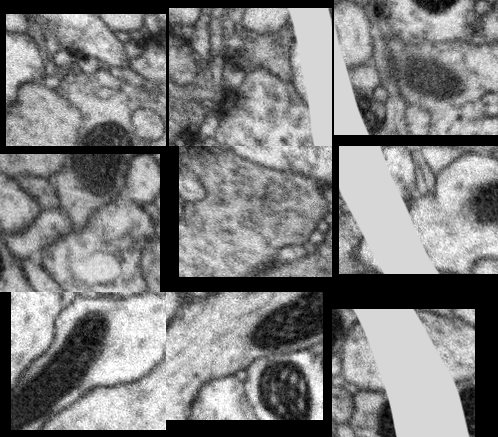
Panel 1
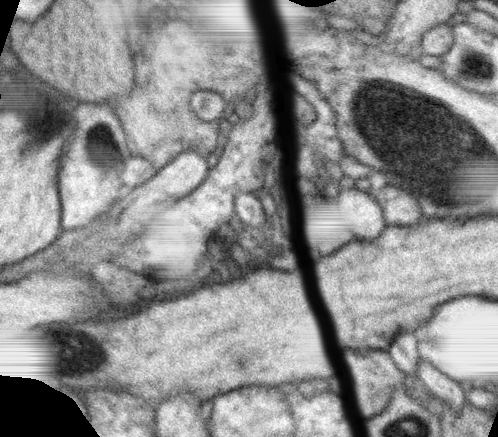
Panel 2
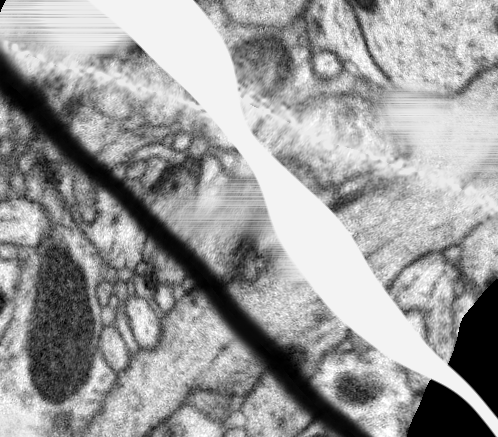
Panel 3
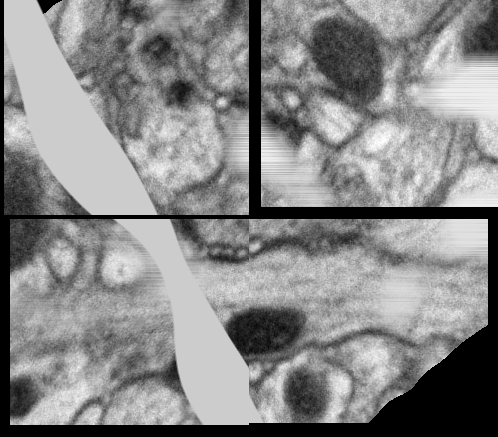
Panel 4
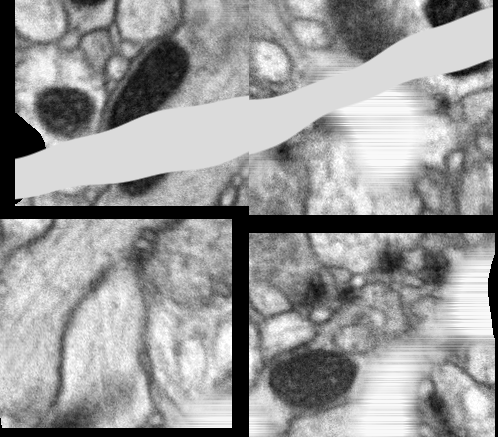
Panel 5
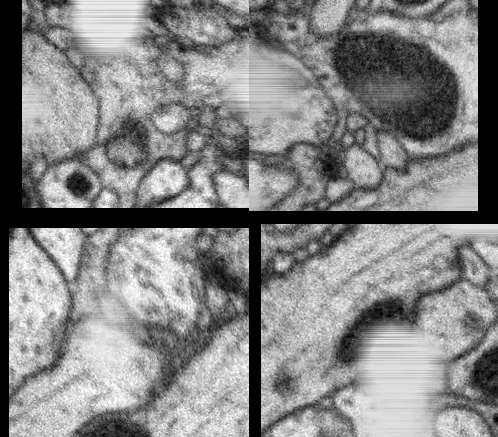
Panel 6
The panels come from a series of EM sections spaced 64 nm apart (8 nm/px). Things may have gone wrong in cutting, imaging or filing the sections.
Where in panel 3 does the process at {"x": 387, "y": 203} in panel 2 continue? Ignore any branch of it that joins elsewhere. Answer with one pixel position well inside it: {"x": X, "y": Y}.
{"x": 111, "y": 344}

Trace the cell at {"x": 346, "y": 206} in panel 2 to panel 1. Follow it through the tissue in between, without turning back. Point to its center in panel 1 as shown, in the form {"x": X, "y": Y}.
{"x": 398, "y": 171}

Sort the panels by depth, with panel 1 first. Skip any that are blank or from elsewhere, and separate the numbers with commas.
1, 5, 4, 3, 6, 2

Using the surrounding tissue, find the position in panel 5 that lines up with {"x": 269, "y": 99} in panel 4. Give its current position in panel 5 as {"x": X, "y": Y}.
{"x": 331, "y": 301}

